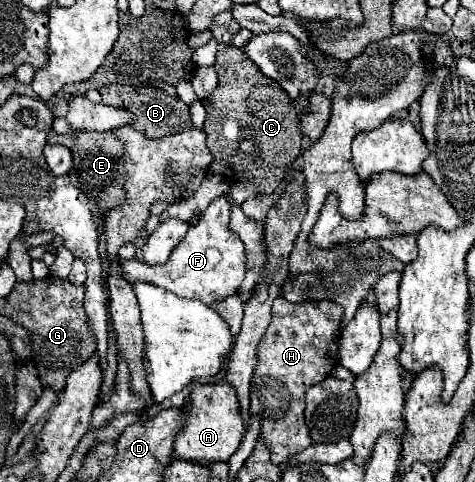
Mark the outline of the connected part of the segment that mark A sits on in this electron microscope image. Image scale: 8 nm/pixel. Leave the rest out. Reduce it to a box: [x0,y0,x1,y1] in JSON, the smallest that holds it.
[173,382,245,464]

